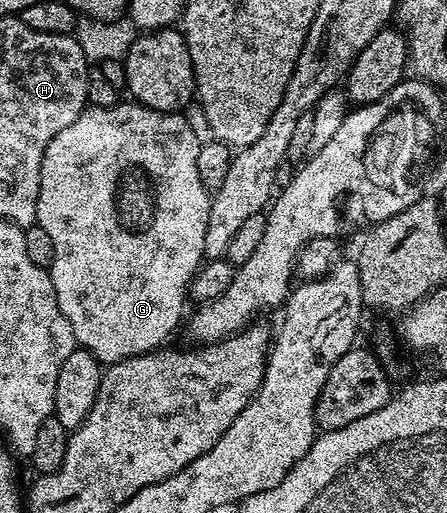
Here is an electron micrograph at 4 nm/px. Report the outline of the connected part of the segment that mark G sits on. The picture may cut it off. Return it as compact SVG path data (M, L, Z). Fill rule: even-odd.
M117 103L98 109L95 107L85 108L84 112L78 115L78 119L74 119L74 123L70 123L70 127L65 127L63 131L58 131L58 135L54 135L54 139L50 139L50 143L44 152L42 159L42 167L40 168L40 186L38 187L38 211L36 212L36 224L40 225L43 230L50 235L51 242L54 243L54 259L50 272L52 282L54 283L54 295L58 299L58 307L62 311L62 315L66 315L66 320L70 322L70 331L74 331L74 339L77 346L86 351L90 351L101 363L111 363L113 361L121 361L127 357L141 357L143 353L151 353L153 349L161 348L165 344L164 341L176 329L176 324L185 316L184 313L184 297L186 301L187 293L190 289L192 276L196 274L196 270L201 268L202 262L205 260L204 244L206 243L206 227L210 223L210 207L212 206L212 198L210 191L205 187L200 179L198 179L198 151L200 150L200 142L195 138L194 132L190 129L190 123L187 122L183 112L163 113L162 111L154 111L150 107L139 103Z

